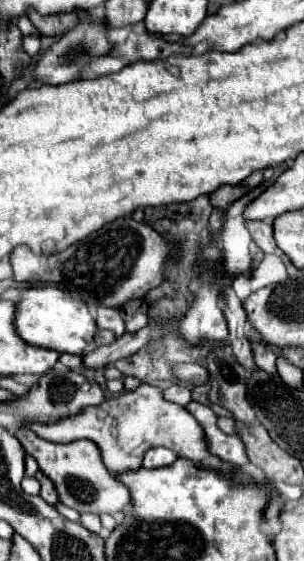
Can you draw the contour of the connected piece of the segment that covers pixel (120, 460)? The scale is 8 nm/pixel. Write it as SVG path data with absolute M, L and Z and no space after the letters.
M140 384L134 392L120 392L118 396L112 396L104 400L98 406L88 406L82 410L82 414L76 414L74 418L64 418L62 422L54 422L54 426L30 426L32 432L36 432L40 438L50 442L74 442L74 440L92 440L102 450L102 458L106 468L112 474L124 474L134 472L142 466L144 452L154 446L166 446L174 450L178 456L192 460L196 466L208 466L216 470L234 470L234 476L238 476L238 482L250 482L254 478L246 476L238 468L224 464L222 460L214 458L206 450L204 432L182 406L174 402L166 402L162 398L162 388Z

